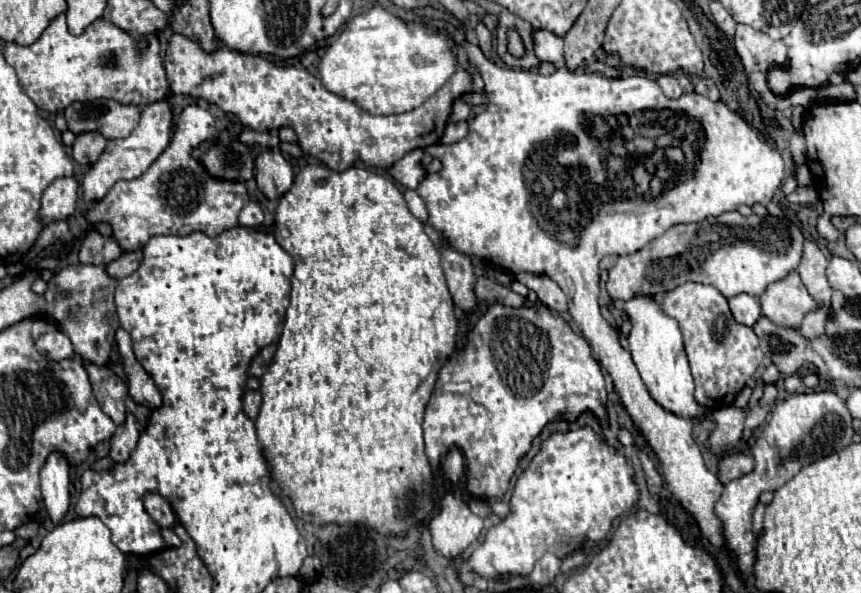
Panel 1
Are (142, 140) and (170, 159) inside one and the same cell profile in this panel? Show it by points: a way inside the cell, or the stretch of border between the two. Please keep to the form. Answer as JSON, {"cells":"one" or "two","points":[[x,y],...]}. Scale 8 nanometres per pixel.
{"cells":"two","points":[[97,201],[102,200],[117,182],[134,180],[142,176],[149,169],[149,166],[153,164],[170,144],[176,117]]}

